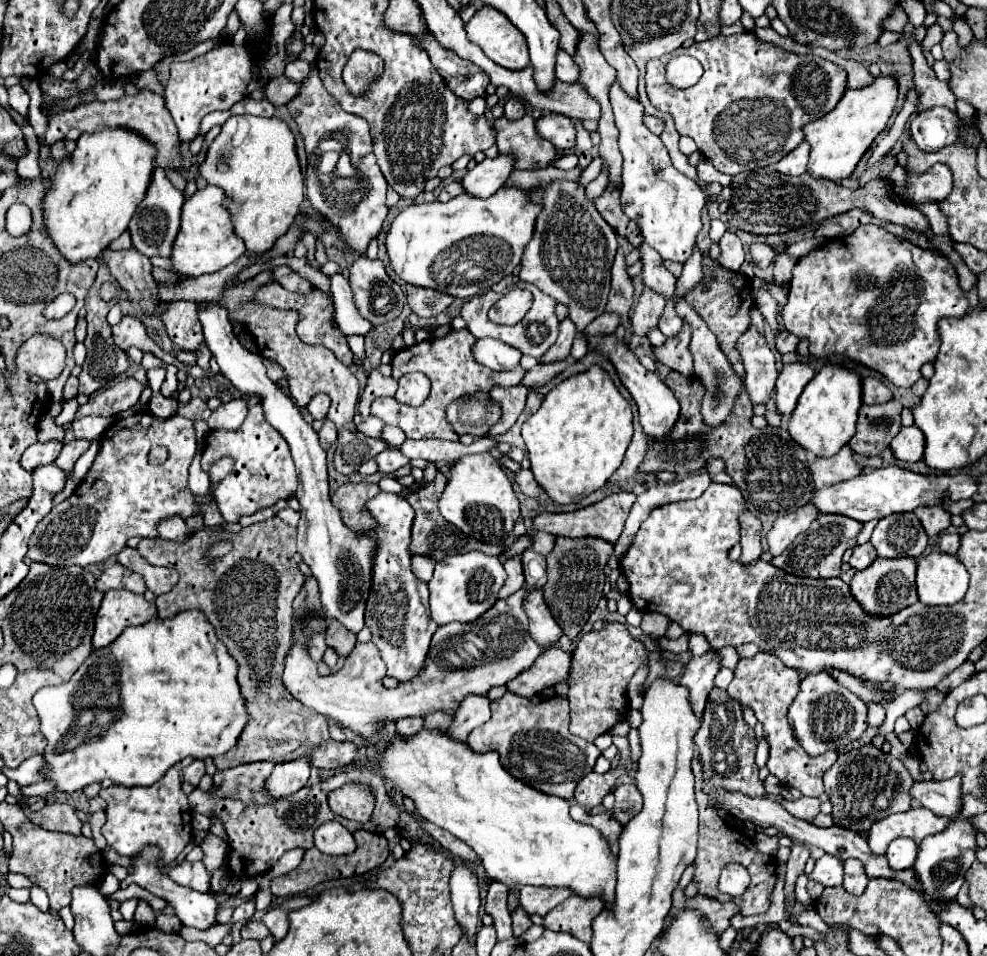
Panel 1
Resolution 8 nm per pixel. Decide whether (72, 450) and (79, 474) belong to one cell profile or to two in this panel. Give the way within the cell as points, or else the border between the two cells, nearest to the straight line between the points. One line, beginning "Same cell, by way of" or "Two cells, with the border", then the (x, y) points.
Two cells, with the border (71, 474), (77, 460), (88, 450), (91, 442)

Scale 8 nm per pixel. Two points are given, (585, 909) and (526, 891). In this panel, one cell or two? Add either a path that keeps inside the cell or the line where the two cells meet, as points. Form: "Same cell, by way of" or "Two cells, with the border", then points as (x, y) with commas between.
Two cells, with the border (543, 917), (545, 917), (553, 908), (555, 908), (557, 904), (561, 904), (561, 902), (564, 902), (567, 898), (569, 898), (569, 896), (572, 895)

